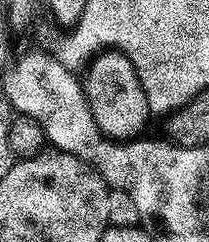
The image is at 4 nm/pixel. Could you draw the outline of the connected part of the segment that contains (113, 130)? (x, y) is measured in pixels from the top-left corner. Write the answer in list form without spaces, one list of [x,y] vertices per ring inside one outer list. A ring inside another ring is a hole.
[[[106,49],[90,60],[84,74],[86,100],[96,125],[105,133],[106,138],[119,141],[139,138],[152,116],[148,97],[144,97],[144,89],[140,85],[140,77],[136,77],[132,61],[128,61],[124,53]]]

